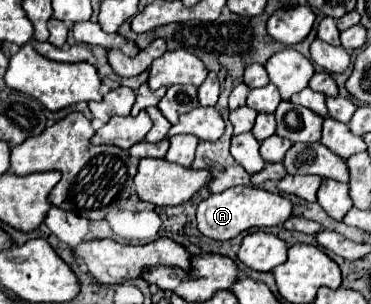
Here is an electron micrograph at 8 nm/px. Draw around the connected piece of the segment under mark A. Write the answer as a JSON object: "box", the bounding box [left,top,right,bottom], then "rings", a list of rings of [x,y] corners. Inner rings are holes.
{"box":[197,186,291,242],"rings":[[[233,186],[225,192],[211,194],[207,200],[203,200],[197,206],[197,228],[203,236],[225,242],[251,228],[279,226],[289,216],[291,216],[291,202],[287,198],[283,198],[279,194],[271,194],[271,192],[255,188],[255,186]]]}

